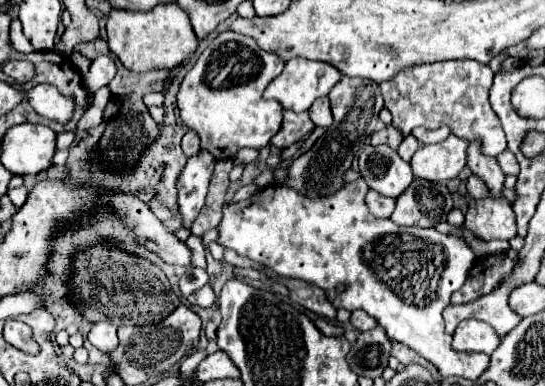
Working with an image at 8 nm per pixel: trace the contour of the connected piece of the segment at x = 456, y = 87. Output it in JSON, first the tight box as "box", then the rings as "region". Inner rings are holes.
{"box":[379,60,507,156],"region":[[[449,60],[407,68],[391,80],[379,84],[379,90],[385,100],[385,108],[393,116],[393,126],[399,128],[403,136],[409,136],[417,126],[427,130],[449,126],[451,132],[463,140],[479,140],[483,154],[497,156],[507,148],[507,138],[499,118],[489,106],[489,88],[493,84],[493,76],[495,74],[487,64],[479,64],[475,60]]]}

